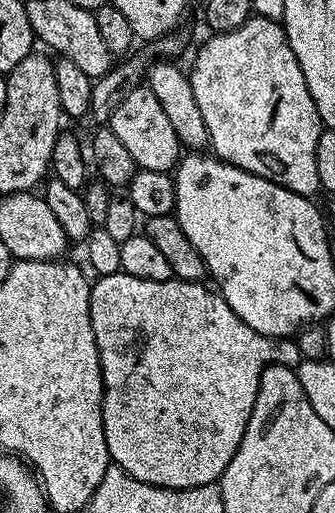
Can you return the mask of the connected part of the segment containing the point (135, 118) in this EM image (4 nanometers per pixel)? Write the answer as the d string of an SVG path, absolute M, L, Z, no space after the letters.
M146 85L138 86L123 97L117 108L113 108L109 125L117 140L121 140L122 146L129 151L129 156L138 169L171 174L178 166L181 147L177 140L177 132L173 132L157 96L153 96L153 92L148 90Z

